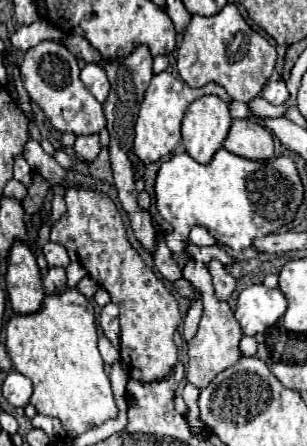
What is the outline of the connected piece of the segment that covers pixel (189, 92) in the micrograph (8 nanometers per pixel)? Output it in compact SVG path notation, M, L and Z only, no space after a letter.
M160 72L152 78L146 96L142 100L140 106L140 114L136 120L136 138L134 138L134 154L142 160L142 162L156 162L164 156L168 156L170 152L174 152L174 148L181 141L181 123L182 116L186 112L186 108L198 100L204 94L216 94L220 96L224 102L228 102L228 94L222 86L218 84L208 84L204 88L190 88L186 82L182 82L180 78L174 78L170 72Z

